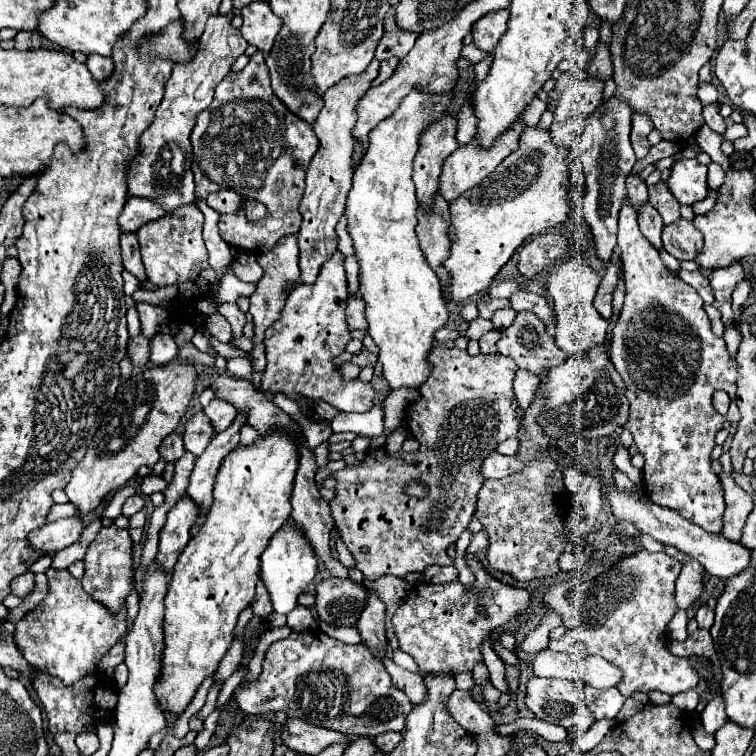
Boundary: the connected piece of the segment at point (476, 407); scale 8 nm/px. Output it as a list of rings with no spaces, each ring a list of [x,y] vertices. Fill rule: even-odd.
[[[435,347],[429,355],[433,371],[429,379],[419,387],[421,399],[407,405],[405,425],[413,437],[421,443],[419,453],[389,453],[387,449],[375,449],[367,453],[361,465],[347,465],[341,471],[331,473],[335,479],[335,497],[329,501],[331,517],[343,543],[355,559],[355,567],[365,575],[367,581],[375,581],[383,575],[407,577],[409,573],[423,573],[429,565],[451,565],[447,557],[447,547],[457,541],[459,533],[467,529],[473,507],[477,501],[477,491],[483,485],[477,473],[483,457],[487,457],[501,441],[515,437],[519,429],[519,419],[523,417],[517,399],[513,395],[513,377],[517,365],[503,355],[483,355],[469,357],[467,351],[457,347]],[[421,479],[429,485],[431,493],[425,499],[415,499],[403,493],[407,481]],[[367,547],[369,553],[361,549]]]

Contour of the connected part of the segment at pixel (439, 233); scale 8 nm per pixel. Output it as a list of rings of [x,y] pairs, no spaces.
[[[435,195],[435,205],[431,211],[417,211],[417,237],[421,243],[421,251],[429,263],[429,267],[435,271],[439,281],[443,283],[443,291],[449,289],[451,285],[451,275],[449,271],[443,269],[445,259],[449,257],[449,205],[445,199]]]

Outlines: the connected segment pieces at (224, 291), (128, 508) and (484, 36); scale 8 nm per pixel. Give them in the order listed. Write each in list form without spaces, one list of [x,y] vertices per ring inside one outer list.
[[[225,275],[225,279],[219,281],[217,293],[213,295],[213,303],[215,303],[215,307],[219,307],[221,303],[237,301],[239,297],[249,297],[253,291],[255,291],[255,285],[243,283],[235,275]]]
[[[133,495],[133,497],[129,497],[129,499],[123,503],[123,515],[125,515],[125,517],[131,517],[131,515],[137,513],[143,505],[145,505],[143,497],[141,497],[141,495]]]
[[[501,9],[501,11],[491,11],[487,15],[483,15],[475,25],[473,25],[473,43],[485,51],[491,53],[497,45],[497,41],[505,35],[507,31],[507,21],[509,21],[509,9]]]

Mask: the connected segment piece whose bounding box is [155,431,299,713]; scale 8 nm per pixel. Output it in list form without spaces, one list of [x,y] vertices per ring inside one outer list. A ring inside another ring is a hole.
[[[273,431],[273,435],[259,435],[251,445],[235,447],[221,463],[213,505],[209,515],[203,521],[201,531],[191,537],[185,551],[181,553],[175,571],[171,575],[169,591],[165,597],[165,653],[163,653],[163,669],[157,681],[157,697],[159,705],[165,711],[181,713],[191,703],[197,687],[203,679],[217,671],[217,665],[225,651],[233,641],[233,629],[237,617],[243,609],[249,607],[255,595],[255,583],[259,581],[259,555],[265,551],[269,539],[289,521],[291,517],[291,493],[293,479],[299,467],[299,451],[297,439],[293,435],[281,435],[281,431]]]

